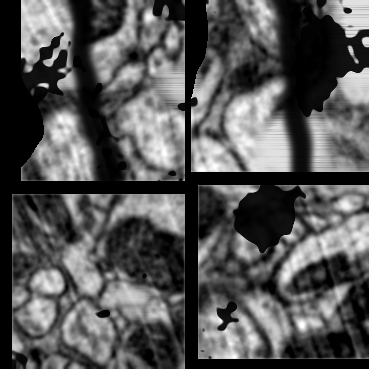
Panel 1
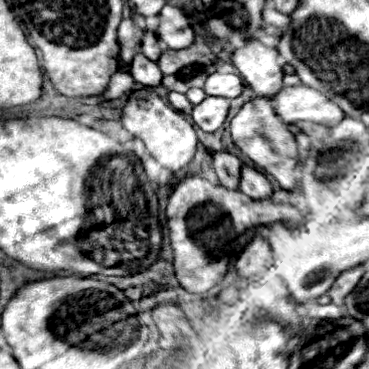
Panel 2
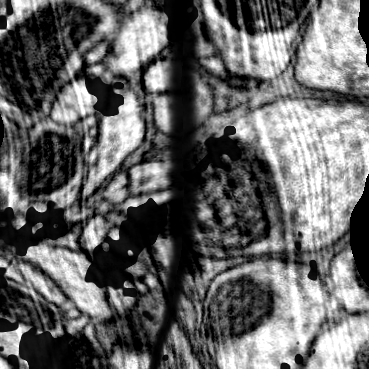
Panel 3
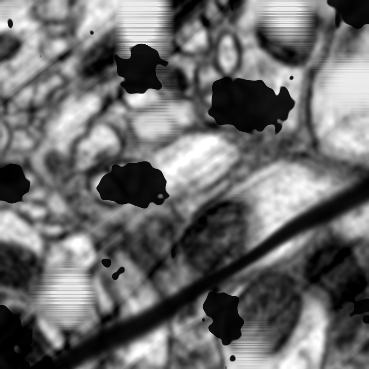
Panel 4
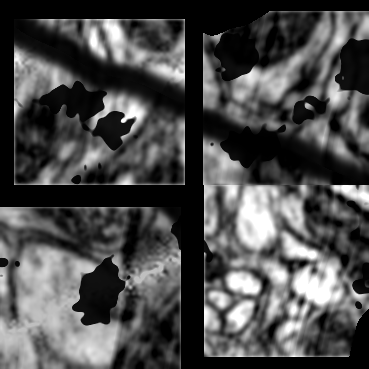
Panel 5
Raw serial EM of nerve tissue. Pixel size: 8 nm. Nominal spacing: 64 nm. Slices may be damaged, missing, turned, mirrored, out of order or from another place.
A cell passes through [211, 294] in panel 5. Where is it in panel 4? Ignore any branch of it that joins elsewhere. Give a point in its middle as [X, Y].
[185, 113]

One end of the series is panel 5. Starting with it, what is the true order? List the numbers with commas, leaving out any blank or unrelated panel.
5, 3, 2, 1, 4

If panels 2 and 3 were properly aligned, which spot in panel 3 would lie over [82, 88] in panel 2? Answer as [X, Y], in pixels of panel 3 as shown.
[246, 77]

